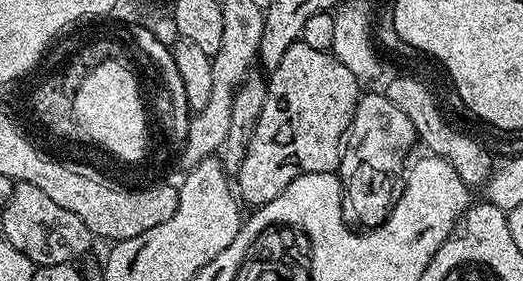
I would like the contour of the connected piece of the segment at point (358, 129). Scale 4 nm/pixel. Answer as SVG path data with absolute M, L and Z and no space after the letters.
M361 94L360 100L356 102L356 116L352 118L352 126L349 127L346 136L346 146L343 148L340 156L340 165L338 174L340 177L340 189L342 192L342 202L344 204L344 217L349 224L355 225L360 229L371 229L381 227L388 220L388 215L394 209L394 205L400 199L400 194L404 192L404 180L406 178L406 163L404 167L404 151L408 151L412 146L417 146L416 130L414 129L414 121L410 121L410 117L406 117L406 113L402 113L402 109L398 109L398 105L394 105L394 101L390 101L387 94L368 95Z

